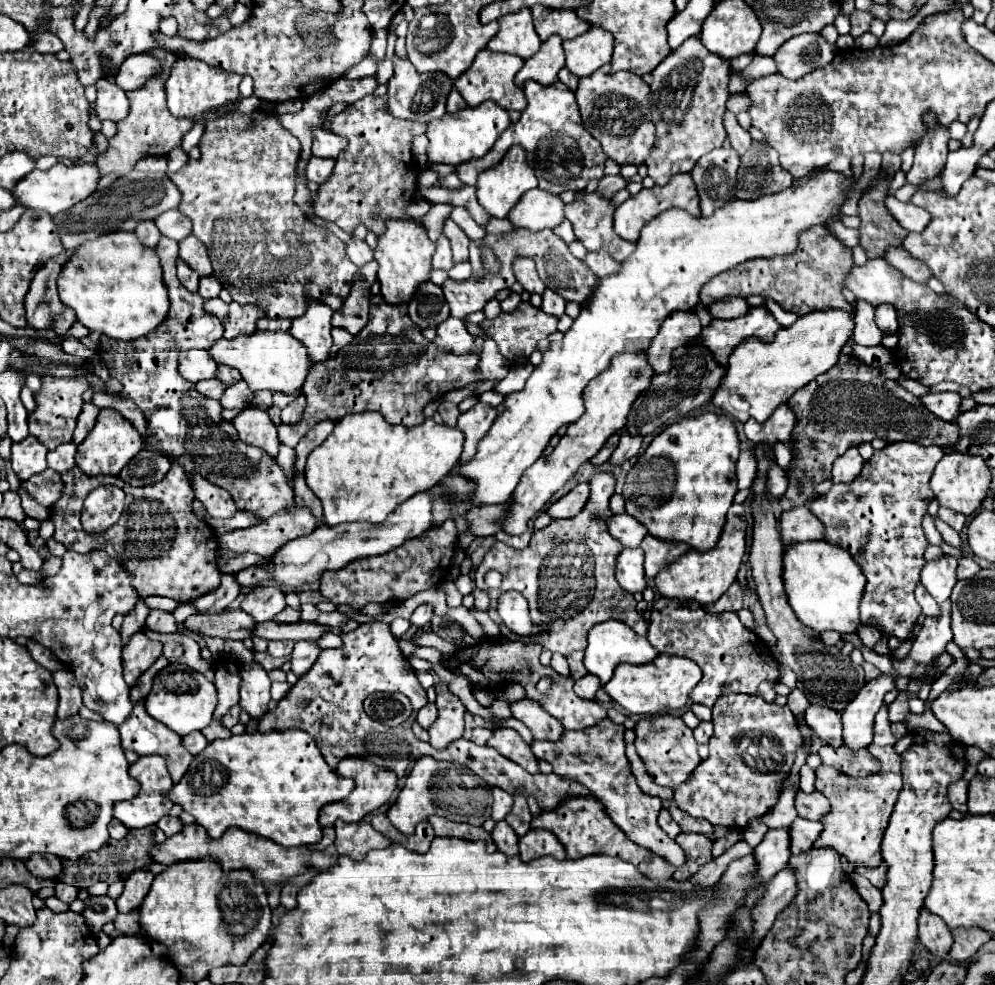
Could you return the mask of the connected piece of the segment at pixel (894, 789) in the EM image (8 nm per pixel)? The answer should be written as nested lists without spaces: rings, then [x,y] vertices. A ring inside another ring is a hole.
[[[878,714],[874,718],[874,740],[866,746],[866,750],[880,760],[882,770],[876,774],[870,774],[868,778],[850,778],[844,772],[838,772],[830,766],[820,766],[816,770],[816,790],[822,792],[830,800],[830,812],[820,818],[824,830],[814,842],[814,848],[834,848],[838,854],[846,856],[850,864],[854,866],[880,866],[882,854],[880,854],[880,842],[884,838],[884,830],[888,826],[890,814],[894,810],[898,792],[902,790],[902,774],[900,774],[900,762],[902,756],[894,750],[896,738],[890,732],[888,718],[884,714]]]

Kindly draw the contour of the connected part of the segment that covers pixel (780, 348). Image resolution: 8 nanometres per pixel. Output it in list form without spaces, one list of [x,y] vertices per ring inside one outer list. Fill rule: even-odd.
[[[824,310],[800,316],[792,326],[780,328],[772,342],[762,342],[758,338],[742,340],[728,358],[726,374],[712,396],[712,404],[740,422],[750,418],[764,422],[780,404],[786,404],[796,390],[818,374],[828,372],[838,362],[838,354],[852,336],[852,328],[852,314],[844,310]],[[736,398],[746,402],[742,410],[734,402]]]

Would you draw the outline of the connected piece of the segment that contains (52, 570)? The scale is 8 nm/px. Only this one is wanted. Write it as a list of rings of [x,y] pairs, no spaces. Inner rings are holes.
[[[50,556],[50,558],[44,562],[40,574],[42,574],[42,576],[54,576],[54,574],[58,574],[60,566],[62,566],[62,560],[56,558],[56,556]]]

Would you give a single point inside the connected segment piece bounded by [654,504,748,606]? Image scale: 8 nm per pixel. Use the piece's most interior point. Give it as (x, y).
(703, 578)

